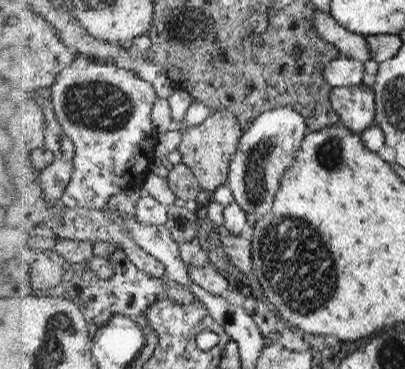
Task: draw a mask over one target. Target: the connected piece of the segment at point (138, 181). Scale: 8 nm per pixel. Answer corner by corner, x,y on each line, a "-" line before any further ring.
77,53
75,62
60,74
52,88
52,94
57,107
57,119
73,138
77,148
75,173
61,198
62,202
84,212
89,209
103,209
108,206
113,196
121,194
123,190
143,186
159,161
155,154
159,130
155,128
153,118
155,105
160,99
157,88
149,83
149,80
139,77
135,69
119,67
115,62
104,62
97,57

